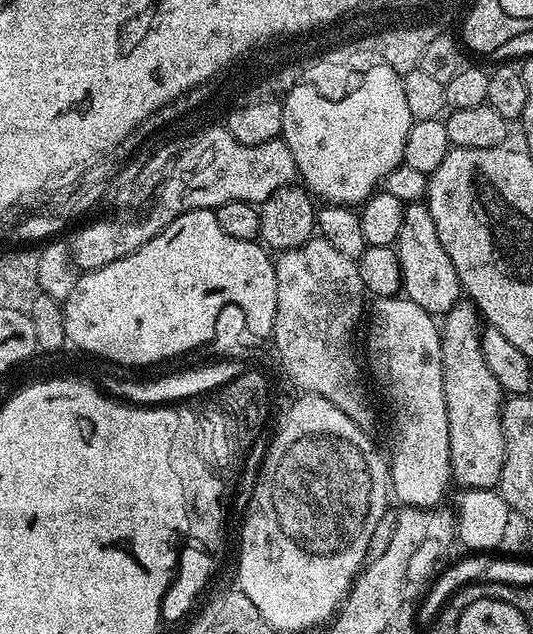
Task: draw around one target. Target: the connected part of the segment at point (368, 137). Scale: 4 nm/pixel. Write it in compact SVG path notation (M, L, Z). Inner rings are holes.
M392 67L389 70L374 70L374 74L366 78L366 86L362 86L354 98L338 102L338 106L322 102L314 90L296 90L294 87L281 99L284 112L281 139L288 144L296 160L297 177L301 185L315 199L332 206L357 207L385 183L387 176L396 167L403 165L404 144L408 140L412 119L402 80L403 75Z

